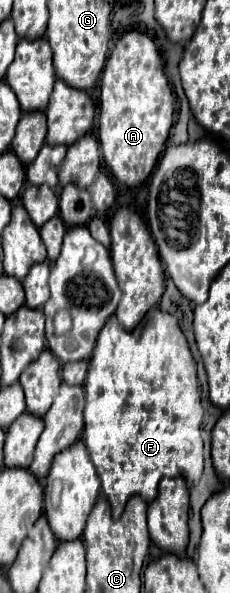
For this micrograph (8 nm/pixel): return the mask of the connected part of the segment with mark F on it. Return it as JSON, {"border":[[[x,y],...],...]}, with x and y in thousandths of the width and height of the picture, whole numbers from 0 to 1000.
{"border":[[[652,521],[583,562],[557,562],[504,541],[504,531],[487,531],[426,565],[409,595],[391,602],[365,656],[365,750],[435,804],[443,831],[478,848],[487,872],[522,872],[548,845],[583,835],[617,835],[635,848],[661,845],[713,801],[800,804],[817,821],[861,815],[887,791],[870,734],[887,696],[870,683],[852,605],[817,585],[800,562],[774,551],[774,541],[748,531],[696,521]]]}

